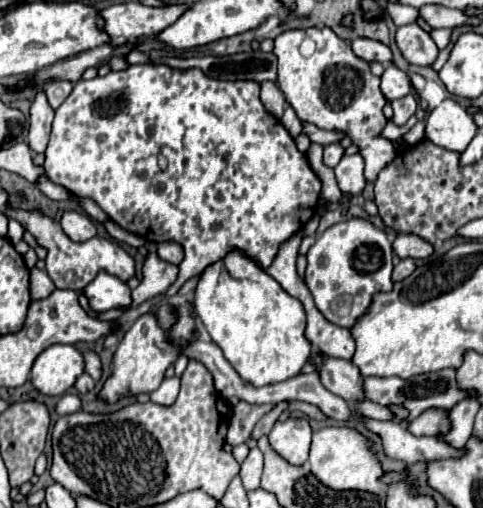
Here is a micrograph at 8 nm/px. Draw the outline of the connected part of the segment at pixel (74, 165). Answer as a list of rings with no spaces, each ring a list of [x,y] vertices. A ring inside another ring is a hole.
[[[143,63],[143,65],[129,65],[123,71],[109,71],[105,77],[77,81],[73,85],[71,95],[55,111],[51,139],[45,149],[45,165],[43,165],[47,177],[53,183],[63,185],[73,195],[93,199],[109,215],[109,219],[113,219],[123,229],[127,229],[135,235],[141,235],[143,239],[153,241],[153,243],[175,241],[183,247],[183,253],[185,253],[183,261],[179,263],[179,279],[169,287],[169,291],[165,295],[153,297],[153,299],[141,303],[137,309],[127,310],[117,319],[126,330],[143,313],[149,313],[153,307],[161,305],[163,299],[173,297],[187,279],[201,275],[205,267],[209,267],[213,261],[219,261],[221,257],[227,257],[231,251],[241,251],[247,257],[257,259],[263,265],[263,269],[267,269],[273,263],[281,243],[285,243],[289,237],[293,237],[293,233],[299,233],[305,227],[305,223],[315,215],[319,195],[321,195],[321,179],[311,169],[307,155],[295,147],[295,141],[289,135],[289,131],[283,127],[283,123],[265,111],[265,107],[261,105],[261,99],[259,99],[259,91],[261,91],[261,85],[257,85],[257,81],[217,81],[213,77],[205,77],[205,73],[201,73],[201,69],[181,71],[181,69],[173,69],[169,65]]]

